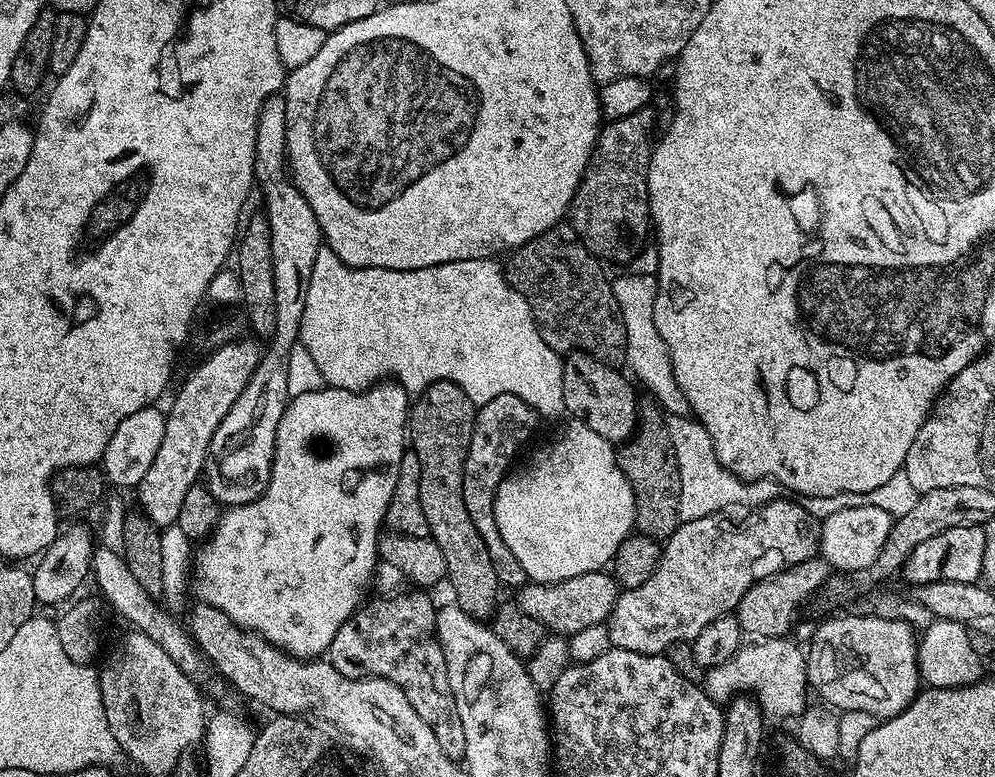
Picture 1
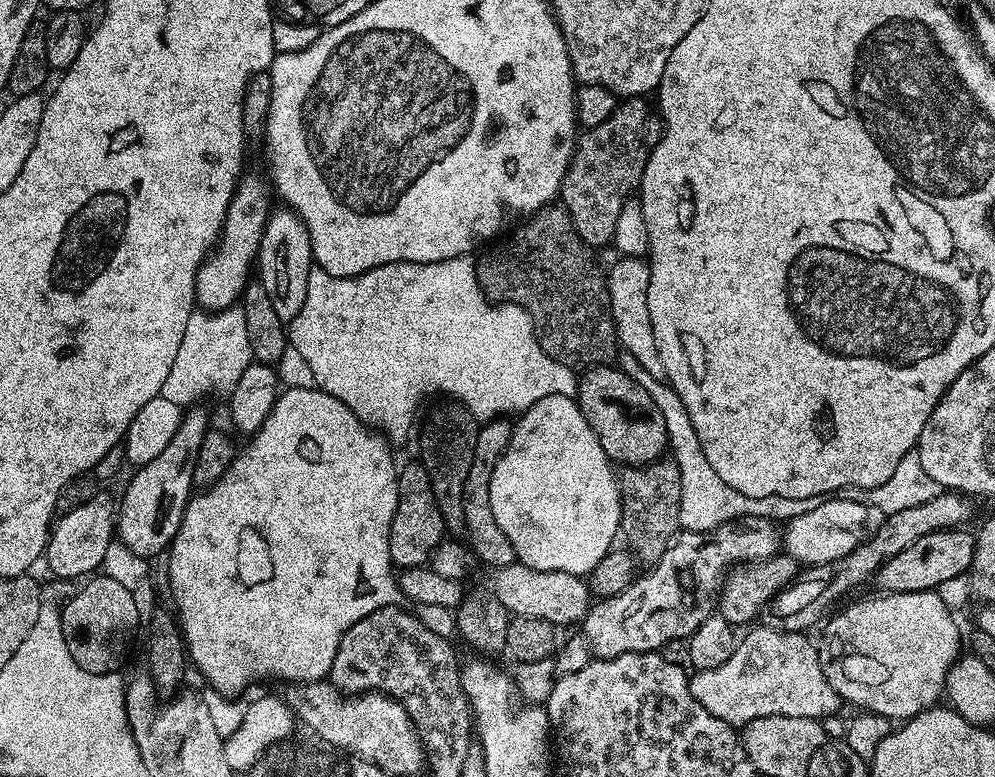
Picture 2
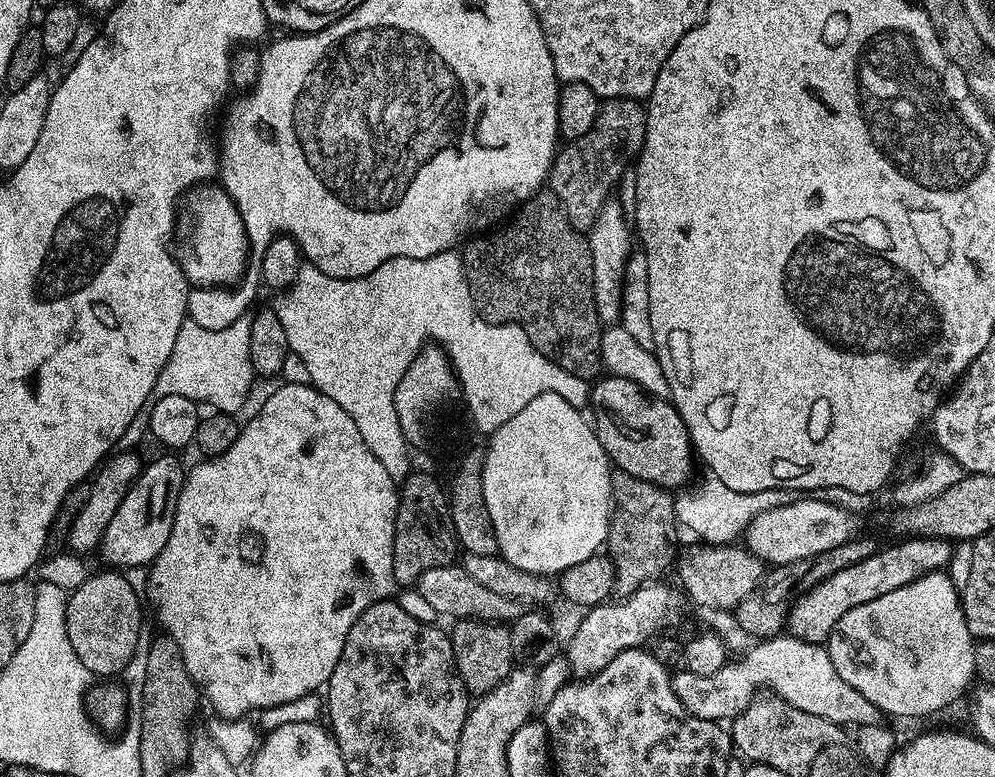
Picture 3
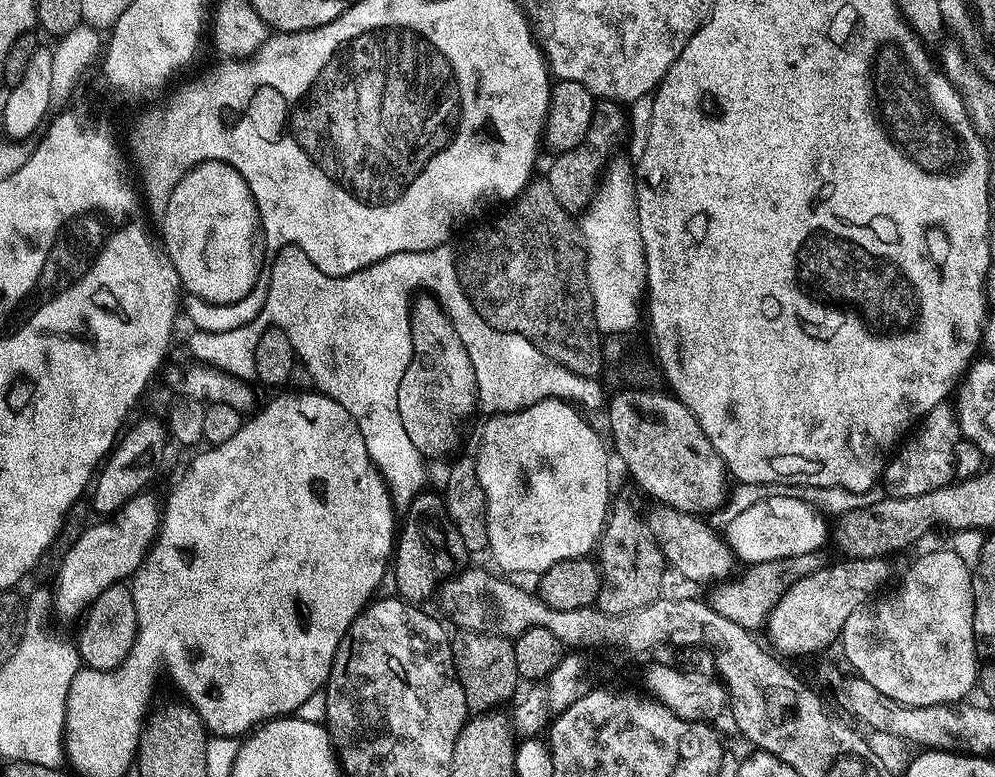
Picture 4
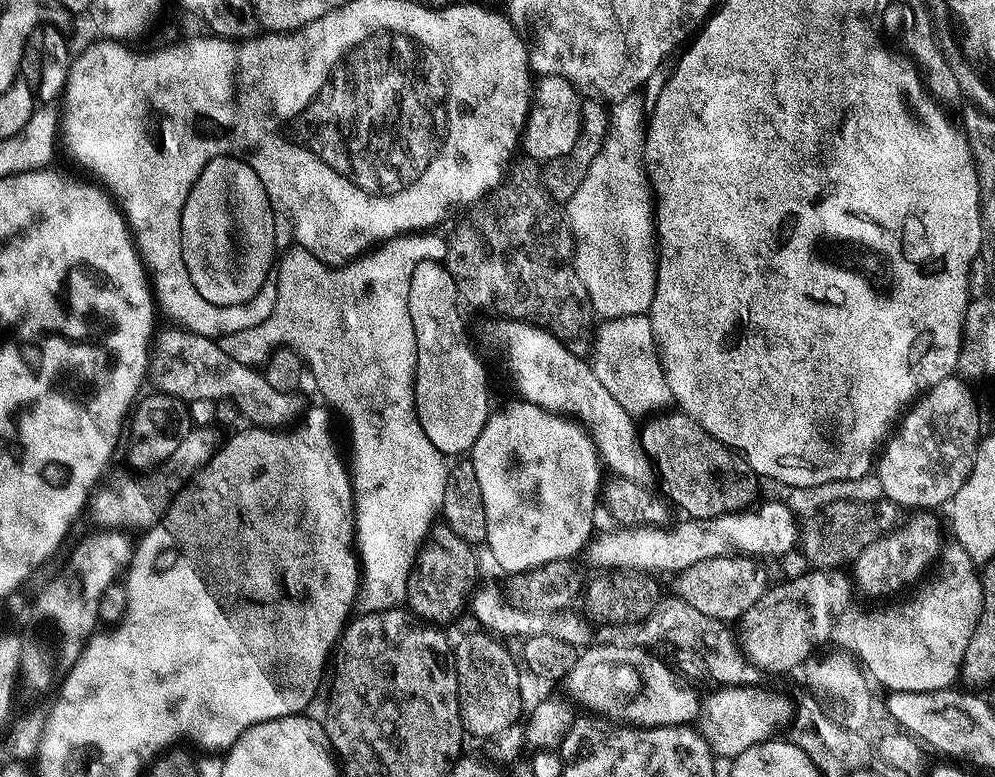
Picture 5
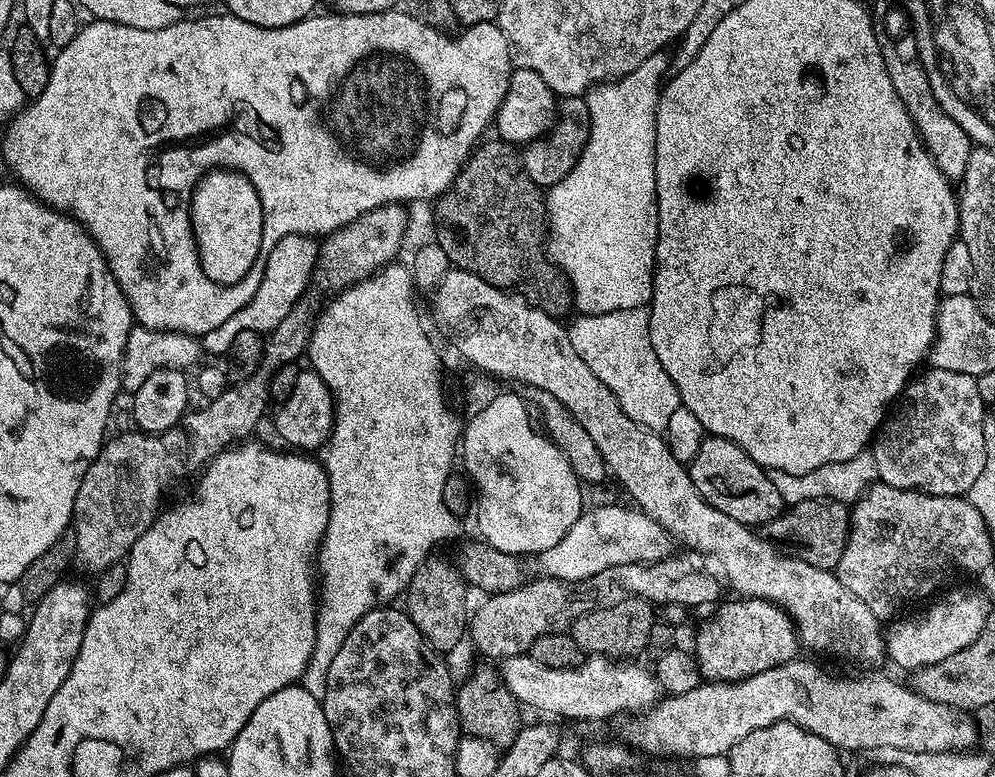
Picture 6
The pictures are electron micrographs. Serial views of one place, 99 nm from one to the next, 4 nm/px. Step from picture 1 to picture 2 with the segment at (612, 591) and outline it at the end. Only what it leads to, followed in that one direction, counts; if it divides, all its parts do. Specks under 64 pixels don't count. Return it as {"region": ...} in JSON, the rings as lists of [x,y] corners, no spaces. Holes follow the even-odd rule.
{"region":[[[517,562],[495,569],[491,575],[490,590],[512,616],[542,618],[557,626],[579,625],[594,600],[587,579],[569,572],[534,570],[530,566]]]}

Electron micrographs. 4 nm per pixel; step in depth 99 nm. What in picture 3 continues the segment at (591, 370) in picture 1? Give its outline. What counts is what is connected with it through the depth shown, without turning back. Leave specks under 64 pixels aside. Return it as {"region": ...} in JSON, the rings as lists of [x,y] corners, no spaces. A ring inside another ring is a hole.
{"region":[[[605,375],[591,385],[591,410],[598,442],[619,471],[669,490],[683,489],[689,483],[694,449],[675,404],[651,396],[626,378]]]}

